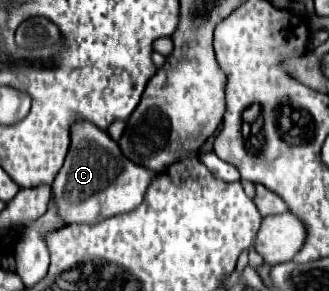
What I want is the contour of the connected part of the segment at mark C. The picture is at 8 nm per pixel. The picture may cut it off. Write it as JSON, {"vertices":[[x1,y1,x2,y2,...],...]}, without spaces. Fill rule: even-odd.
{"vertices":[[81,119,71,127,69,153,51,183,51,199,57,203,57,215,61,215,65,223,97,223,133,211,143,201,153,175,153,171,125,159,107,131]]}

